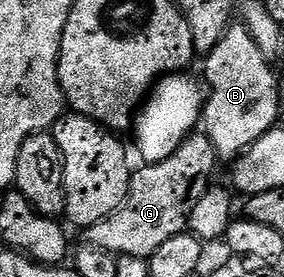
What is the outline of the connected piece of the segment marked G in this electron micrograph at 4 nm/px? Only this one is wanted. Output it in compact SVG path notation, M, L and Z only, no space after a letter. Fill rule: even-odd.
M191 134L168 158L155 164L143 163L142 169L130 177L128 194L124 202L100 222L85 229L85 243L89 247L109 252L117 258L131 255L134 260L152 257L164 242L185 233L190 227L192 210L196 202L211 187L210 175L220 161L212 142L204 134Z

